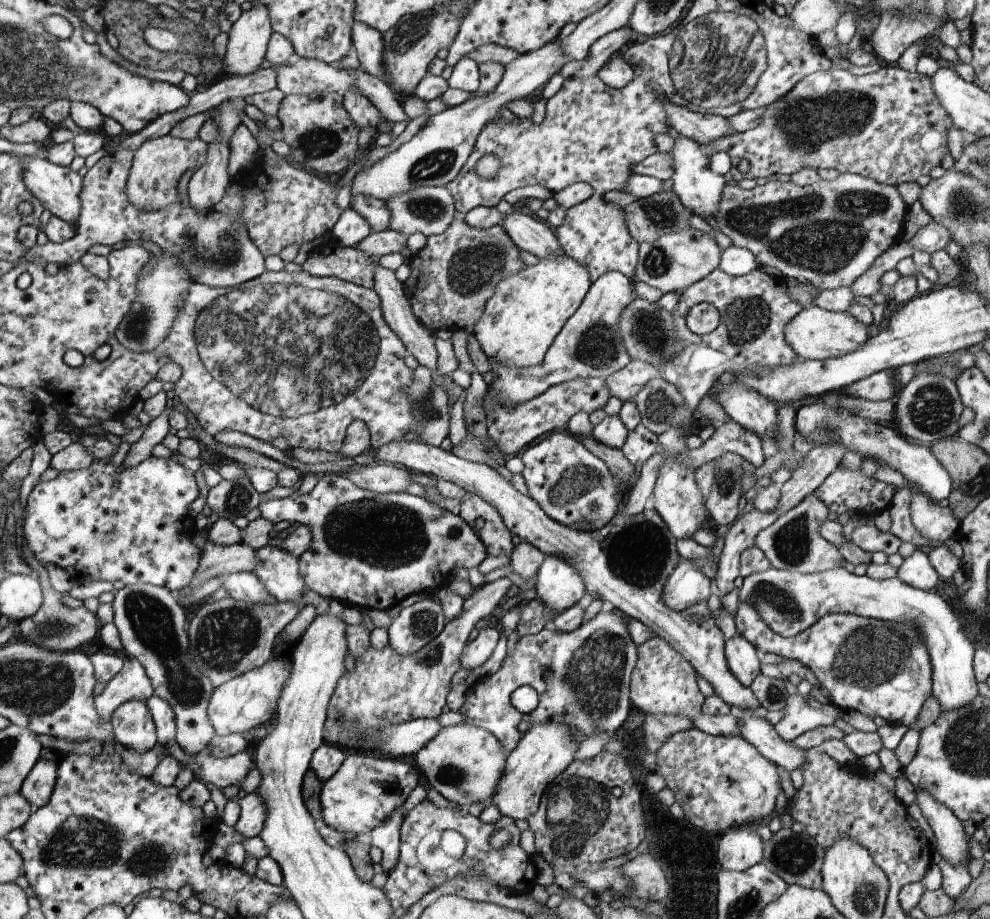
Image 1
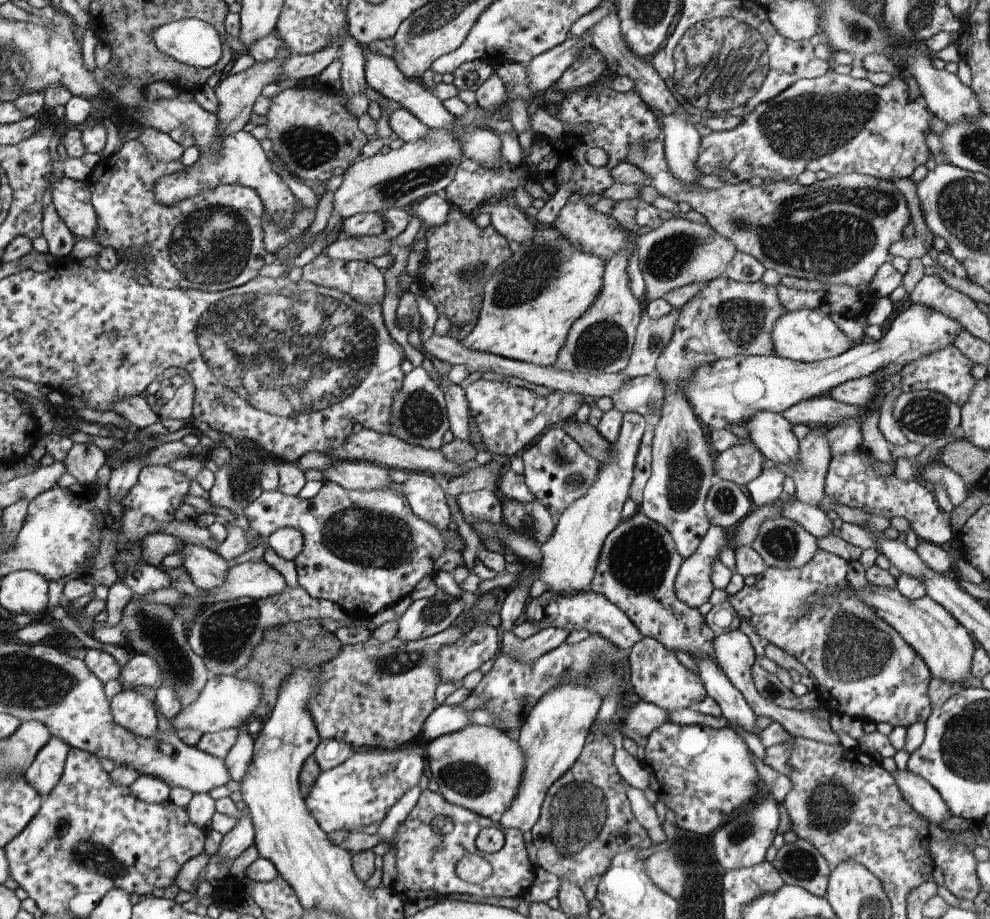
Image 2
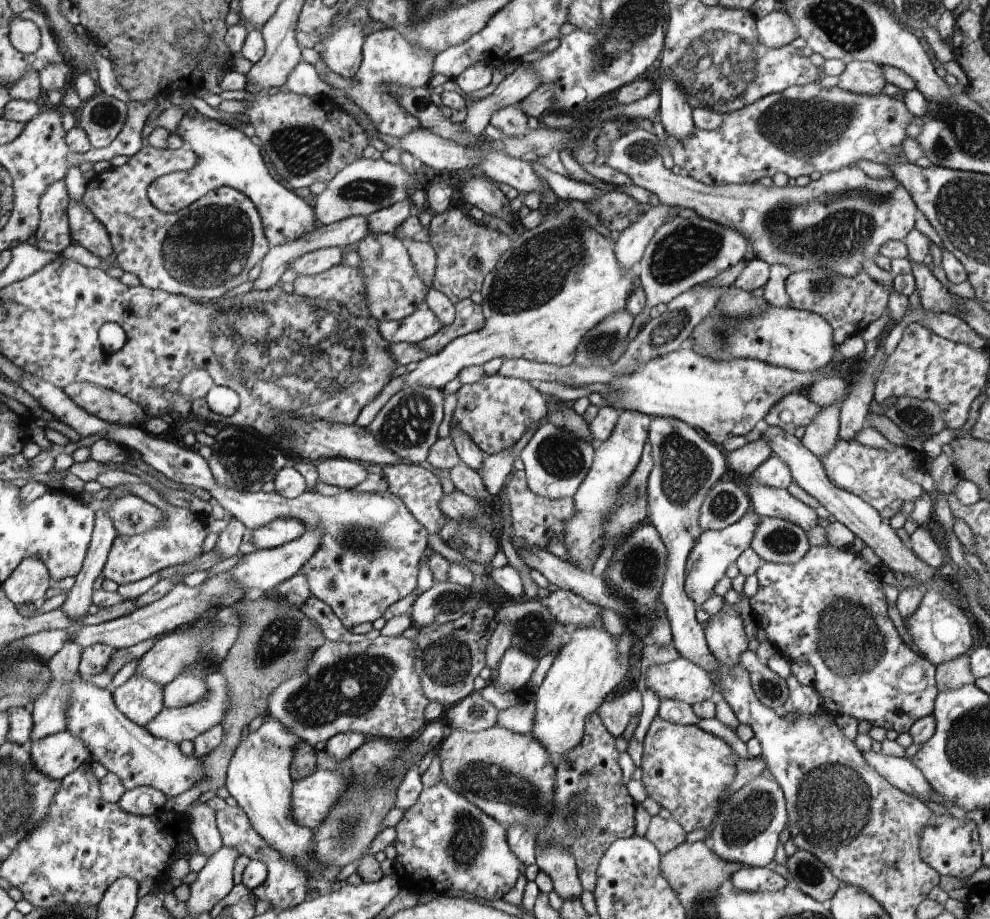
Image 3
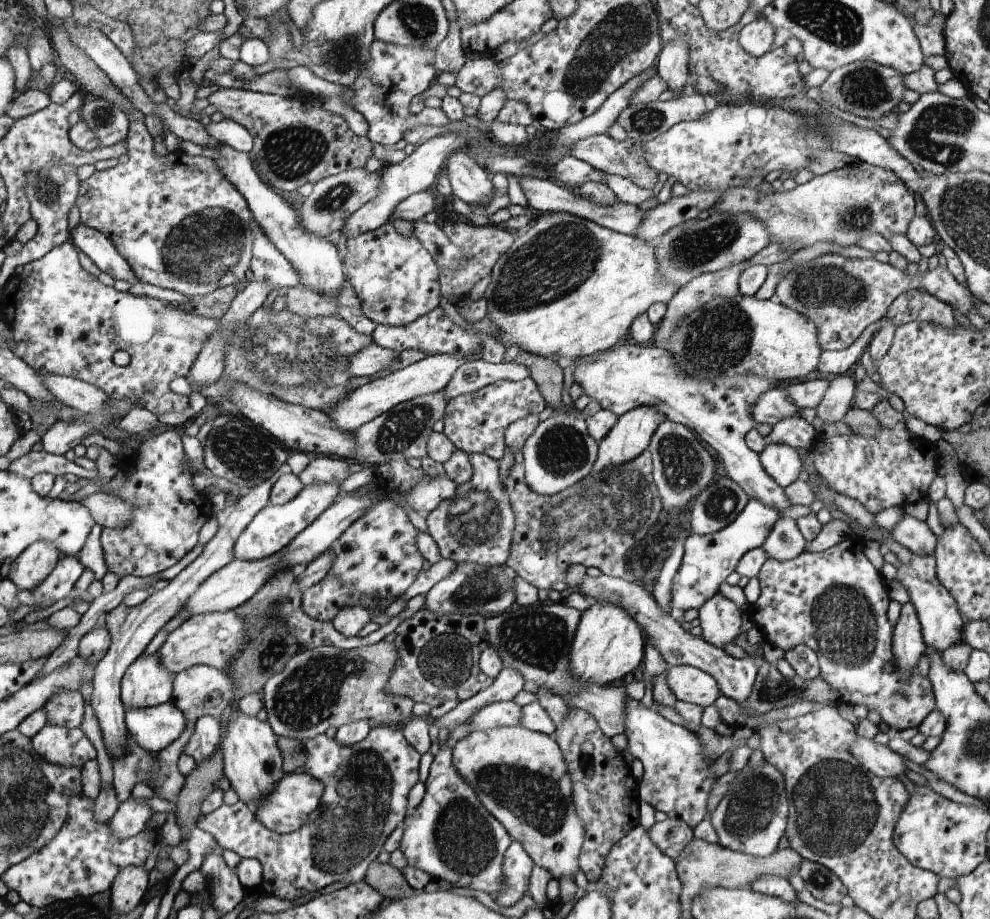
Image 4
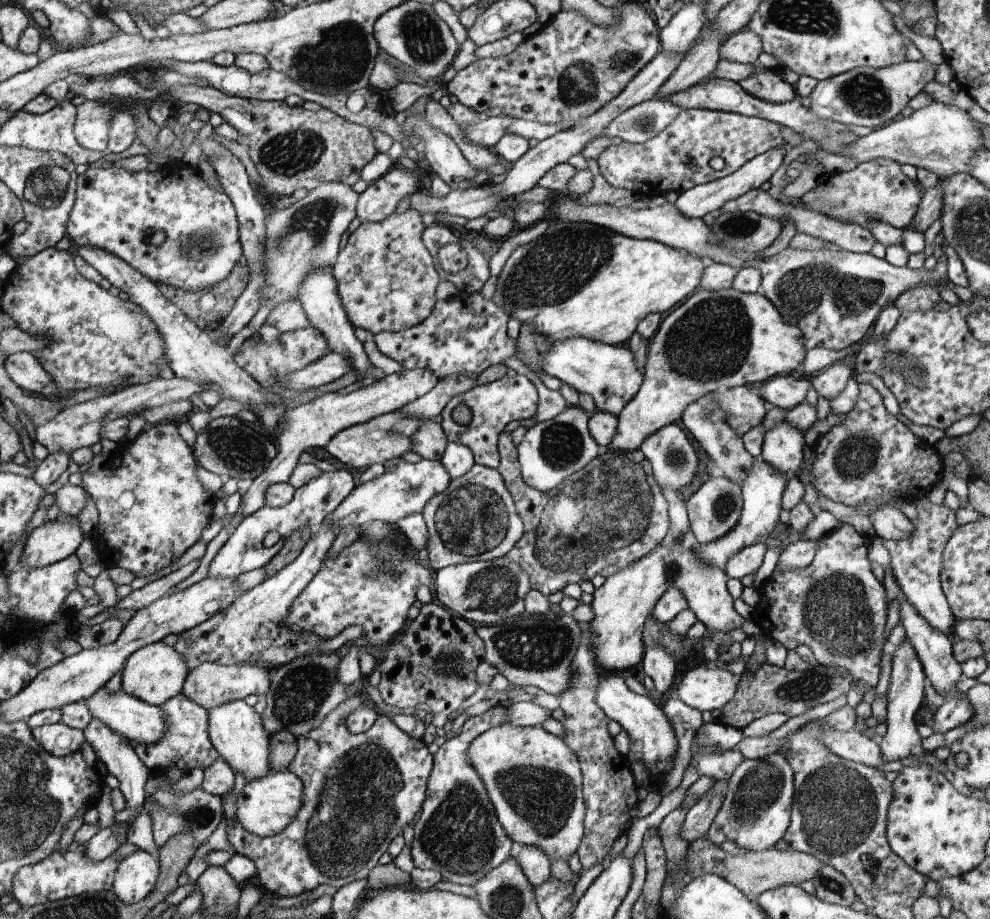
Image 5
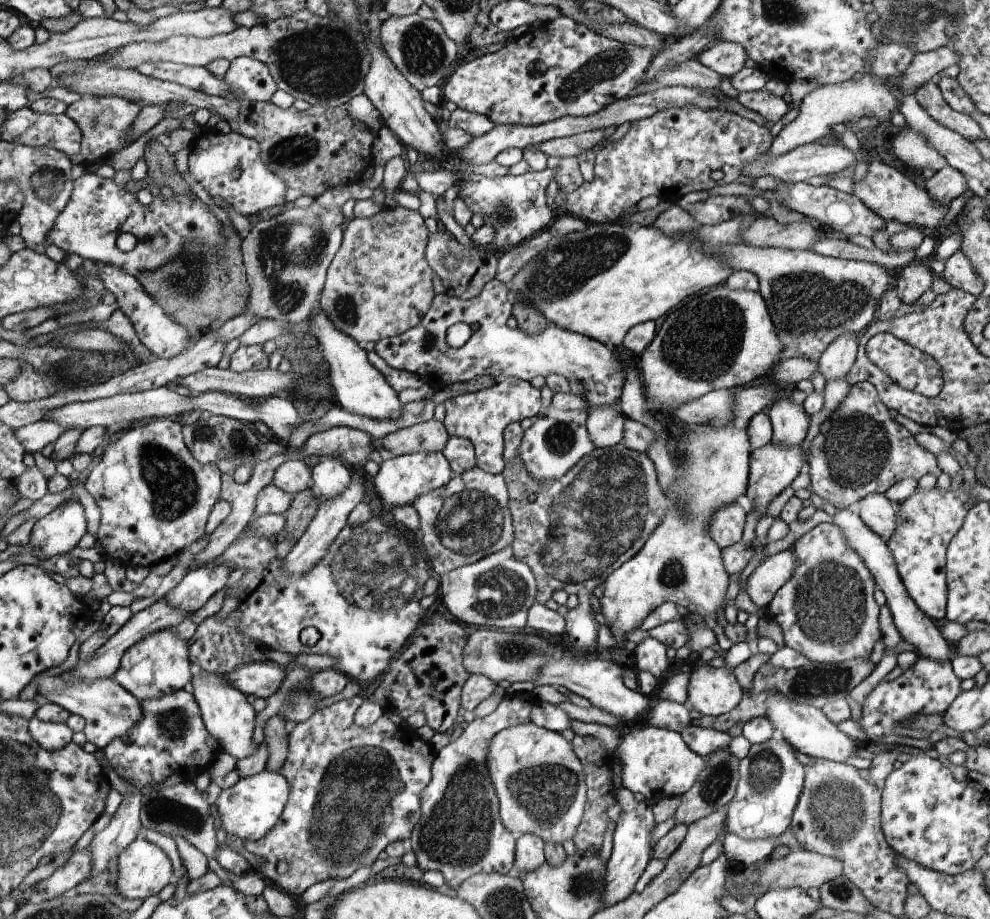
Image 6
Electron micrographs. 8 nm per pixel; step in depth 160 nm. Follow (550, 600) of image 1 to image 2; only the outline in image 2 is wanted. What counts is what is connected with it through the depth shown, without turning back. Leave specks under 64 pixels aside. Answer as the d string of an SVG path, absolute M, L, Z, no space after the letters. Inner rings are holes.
M623 414L620 436L610 446L610 458L600 464L599 478L596 478L589 493L572 502L555 520L555 531L551 538L541 545L542 564L537 568L537 578L548 586L548 591L560 596L570 596L589 590L595 579L604 542L607 541L608 534L618 527L623 506L629 498L636 456L647 429L646 420L640 414Z

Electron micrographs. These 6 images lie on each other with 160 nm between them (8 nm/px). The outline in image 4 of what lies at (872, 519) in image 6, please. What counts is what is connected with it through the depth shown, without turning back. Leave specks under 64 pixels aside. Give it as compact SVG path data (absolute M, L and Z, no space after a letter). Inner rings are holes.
M906 514L890 532L894 541L899 542L914 554L935 556L937 536L930 531L926 521L917 520Z

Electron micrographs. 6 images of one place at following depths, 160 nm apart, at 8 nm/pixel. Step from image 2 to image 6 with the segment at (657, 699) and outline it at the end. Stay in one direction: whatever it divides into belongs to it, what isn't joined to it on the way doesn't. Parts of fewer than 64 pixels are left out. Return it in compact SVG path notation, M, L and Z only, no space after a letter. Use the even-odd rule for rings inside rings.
M700 663L691 673L687 699L702 715L720 716L739 705L744 690L732 670Z

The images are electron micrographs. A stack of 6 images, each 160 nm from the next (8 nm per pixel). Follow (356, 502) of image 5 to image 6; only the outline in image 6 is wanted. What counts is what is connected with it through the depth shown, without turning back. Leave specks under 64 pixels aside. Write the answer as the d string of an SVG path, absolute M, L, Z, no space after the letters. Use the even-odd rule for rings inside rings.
M412 453L383 461L371 479L383 510L388 511L394 507L412 505L419 496L446 485L455 475L443 453Z

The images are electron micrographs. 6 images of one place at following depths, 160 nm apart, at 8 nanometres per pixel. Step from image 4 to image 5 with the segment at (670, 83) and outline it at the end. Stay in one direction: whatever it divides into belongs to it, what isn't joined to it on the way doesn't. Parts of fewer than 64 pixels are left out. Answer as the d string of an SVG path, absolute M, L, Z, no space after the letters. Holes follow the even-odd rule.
M681 4L670 22L659 30L661 50L673 55L684 55L697 40L703 24L705 12L699 4Z

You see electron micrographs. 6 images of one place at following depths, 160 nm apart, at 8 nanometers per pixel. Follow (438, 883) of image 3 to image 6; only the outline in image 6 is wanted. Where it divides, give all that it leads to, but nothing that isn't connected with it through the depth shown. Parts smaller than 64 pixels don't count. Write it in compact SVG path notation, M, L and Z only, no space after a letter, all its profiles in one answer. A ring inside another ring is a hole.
M508 695L490 715L469 722L460 738L449 742L436 753L434 764L431 766L431 782L422 792L423 816L411 832L411 847L416 855L417 865L423 871L442 871L448 886L454 890L472 875L492 872L506 874L514 869L517 839L499 817L499 797L491 783L487 767L488 752L496 734L512 725L524 724L531 720L530 714L535 704L536 701L531 695Z

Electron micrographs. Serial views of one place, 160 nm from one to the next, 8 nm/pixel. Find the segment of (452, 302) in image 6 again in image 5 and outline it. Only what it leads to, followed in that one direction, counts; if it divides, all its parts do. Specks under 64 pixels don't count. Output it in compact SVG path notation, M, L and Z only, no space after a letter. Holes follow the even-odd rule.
M480 292L456 295L440 301L422 324L398 332L384 331L375 334L374 340L380 352L401 364L403 369L430 369L439 376L439 380L466 372L480 375L489 366L503 364L512 355L518 355L518 342L512 342L506 334L508 320L506 310L498 308L494 301L484 299ZM569 338L554 343L543 360L543 374L562 380L575 388L580 394L586 392L594 400L598 411L618 416L640 390L644 380L645 368L640 368L632 349L624 345L605 345L592 339Z

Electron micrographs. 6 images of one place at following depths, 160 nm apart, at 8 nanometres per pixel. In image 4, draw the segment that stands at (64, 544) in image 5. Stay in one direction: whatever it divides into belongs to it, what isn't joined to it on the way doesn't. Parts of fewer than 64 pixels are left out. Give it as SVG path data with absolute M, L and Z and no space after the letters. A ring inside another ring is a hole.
M35 542L19 554L11 564L10 579L20 590L34 590L60 560L60 550L54 543Z

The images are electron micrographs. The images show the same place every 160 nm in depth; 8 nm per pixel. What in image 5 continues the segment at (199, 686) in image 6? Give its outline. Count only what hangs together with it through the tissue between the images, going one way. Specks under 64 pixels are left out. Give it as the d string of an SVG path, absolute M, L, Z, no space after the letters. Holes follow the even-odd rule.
M244 699L227 702L210 711L210 737L220 756L235 773L244 774L247 782L272 773L270 734L264 729L258 712L250 708Z

